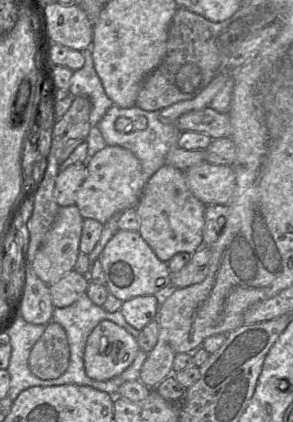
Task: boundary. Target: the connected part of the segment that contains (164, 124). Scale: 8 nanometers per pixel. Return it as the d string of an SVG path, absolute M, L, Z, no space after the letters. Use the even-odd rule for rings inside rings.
M220 70L207 86L194 98L176 102L160 110L146 111L137 106L122 108L113 104L105 113L96 127L100 130L106 145L120 146L130 150L139 159L145 180L148 181L164 164L168 152L178 146L178 140L182 131L178 128L177 119L193 110L200 110L209 107L216 94L224 87L225 83L232 77L232 71ZM119 117L125 117L134 123L140 117L147 119L147 126L143 130L133 130L123 133L115 128L115 122Z

